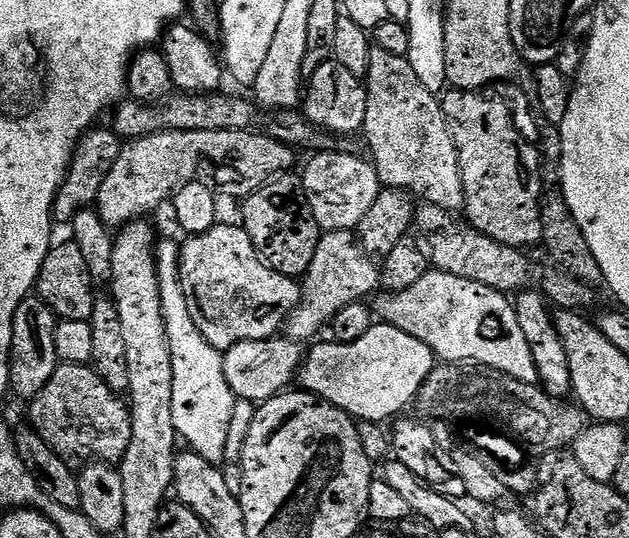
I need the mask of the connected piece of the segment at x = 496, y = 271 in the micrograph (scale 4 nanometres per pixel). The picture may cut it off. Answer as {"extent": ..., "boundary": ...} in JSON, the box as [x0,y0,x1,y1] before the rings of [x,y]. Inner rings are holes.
{"extent":[413,203,543,293],"boundary":[[[432,203],[416,206],[413,227],[416,232],[419,230],[418,238],[425,244],[430,266],[436,271],[453,273],[453,277],[465,277],[465,281],[477,281],[477,285],[489,285],[489,289],[504,293],[530,288],[534,284],[531,282],[543,275],[541,268],[531,264],[526,250],[493,241],[493,237],[482,235],[466,218]]]}

